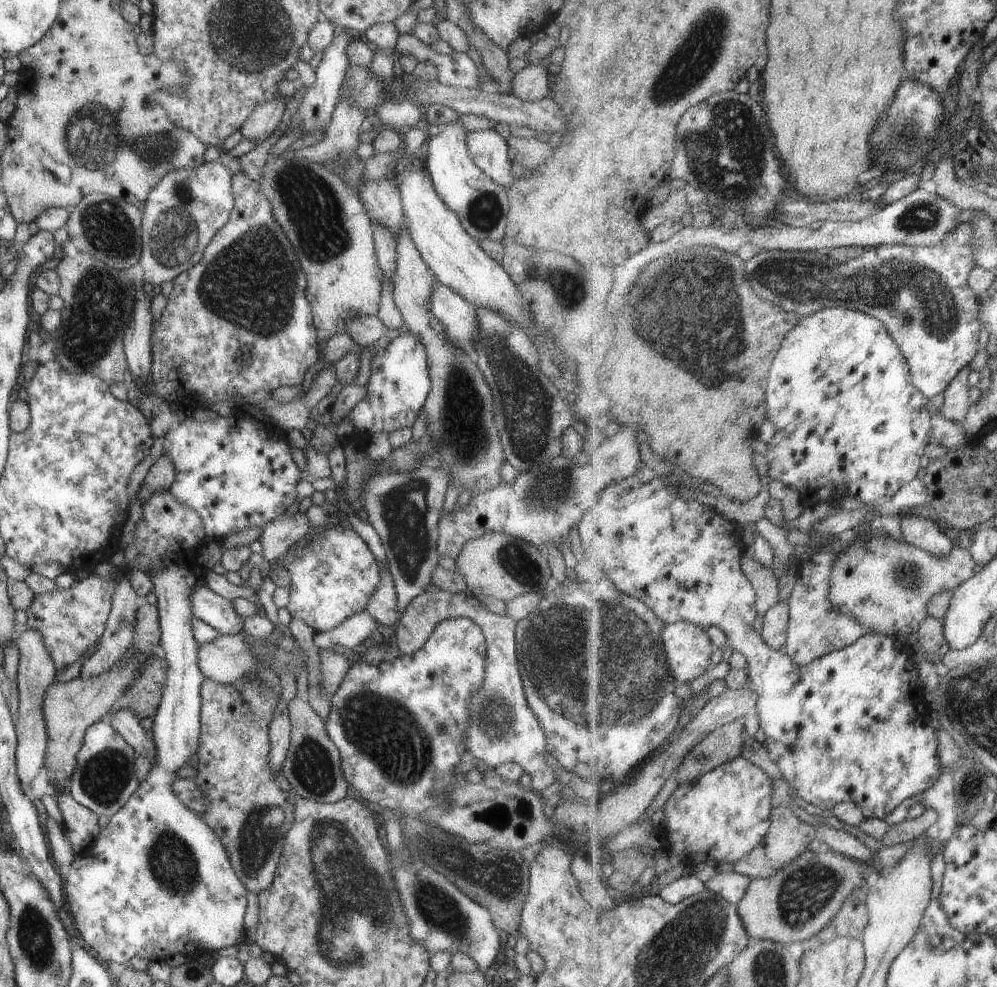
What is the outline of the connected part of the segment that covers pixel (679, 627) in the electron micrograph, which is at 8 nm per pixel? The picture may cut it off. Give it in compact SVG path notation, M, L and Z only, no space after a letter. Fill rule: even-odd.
M691 622L669 624L663 628L662 638L665 644L664 654L667 654L667 664L675 682L691 682L712 668L711 654L714 653L715 648L711 646L711 638L707 636L703 627L695 626Z

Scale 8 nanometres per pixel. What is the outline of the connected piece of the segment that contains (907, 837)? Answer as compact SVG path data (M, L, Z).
M929 808L920 818L908 819L903 823L891 826L889 832L883 836L881 845L883 847L893 847L915 841L921 836L930 833L938 821L939 814L937 814L937 810L935 808Z

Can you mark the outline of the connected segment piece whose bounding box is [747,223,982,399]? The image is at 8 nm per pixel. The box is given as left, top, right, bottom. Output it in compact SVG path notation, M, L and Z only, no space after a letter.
M961 223L958 228L951 230L943 242L935 244L935 246L904 246L903 244L886 245L878 248L869 248L864 254L855 260L849 262L841 262L834 264L832 259L829 258L824 252L817 251L781 251L769 250L762 251L757 254L753 259L747 262L747 282L750 283L751 288L755 294L759 294L761 299L771 301L775 306L785 310L791 314L797 314L801 318L813 316L817 312L824 309L832 308L850 308L855 311L865 312L874 318L877 318L886 328L891 337L898 343L899 349L902 351L903 356L907 360L911 370L912 382L923 392L926 398L933 398L937 394L945 395L949 384L955 380L959 372L969 366L975 358L975 354L979 352L979 333L981 332L981 320L979 320L979 297L973 290L969 283L971 272L976 268L974 261L974 252L971 246L974 241L974 228L971 223Z

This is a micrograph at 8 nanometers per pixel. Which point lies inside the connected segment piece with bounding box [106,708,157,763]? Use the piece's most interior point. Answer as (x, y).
(127, 726)

